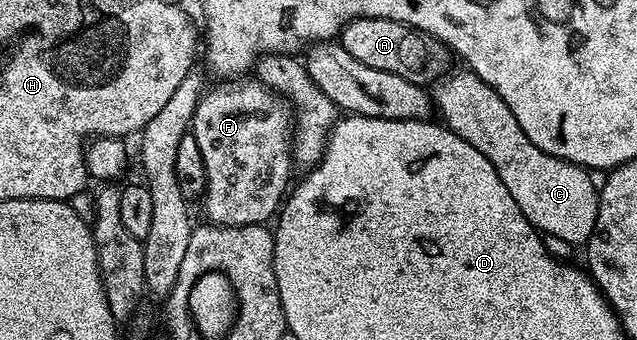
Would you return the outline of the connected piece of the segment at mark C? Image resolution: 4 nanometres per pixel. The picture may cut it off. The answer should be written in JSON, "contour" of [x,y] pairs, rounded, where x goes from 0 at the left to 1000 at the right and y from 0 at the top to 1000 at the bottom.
{"contour":[[[705,206],[702,221],[684,235],[675,268],[697,371],[719,391],[725,415],[738,415],[738,426],[776,485],[782,521],[788,521],[788,544],[794,544],[826,650],[832,650],[843,679],[856,694],[868,691],[885,715],[922,718],[939,650],[942,600],[942,568],[926,535],[923,503],[845,438],[845,426],[819,391],[819,368],[813,368],[807,332],[801,332],[801,309],[782,285],[774,256],[763,250],[763,238],[741,209],[716,206]]]}

